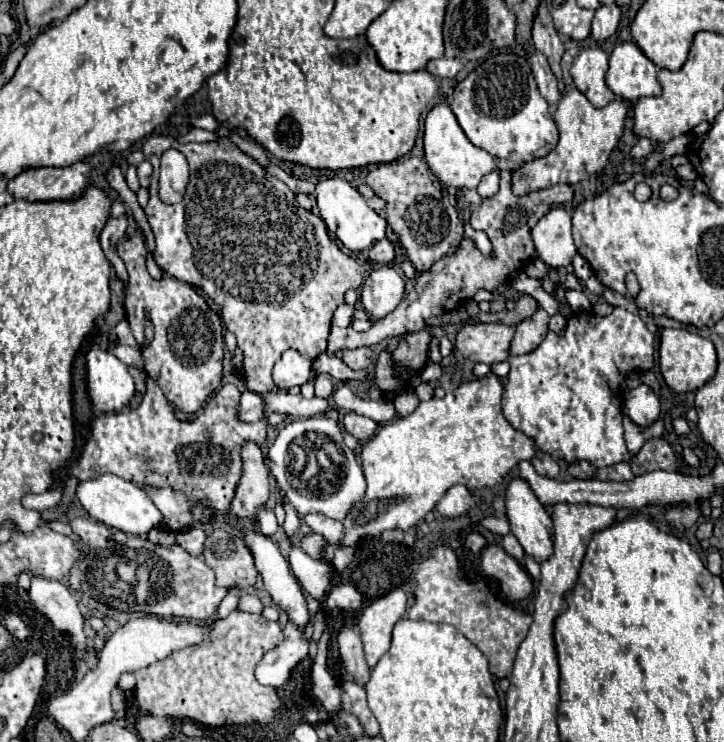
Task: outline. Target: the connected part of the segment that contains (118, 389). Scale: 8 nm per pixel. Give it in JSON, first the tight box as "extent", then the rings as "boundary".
{"extent":[86,346,135,412],"boundary":[[[93,346],[86,353],[87,390],[93,406],[101,412],[119,412],[135,394],[127,366],[113,352]]]}

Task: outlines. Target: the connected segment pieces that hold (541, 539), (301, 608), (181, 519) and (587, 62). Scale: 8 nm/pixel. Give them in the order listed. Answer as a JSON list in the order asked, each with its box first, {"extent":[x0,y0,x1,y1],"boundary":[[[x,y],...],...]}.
[{"extent":[507,478,553,562],"boundary":[[[513,478],[507,488],[507,518],[511,526],[511,534],[519,540],[525,554],[531,556],[535,562],[545,562],[553,554],[553,522],[543,504],[531,492],[529,484],[521,478]]]},{"extent":[245,532,309,626],"boundary":[[[247,532],[247,534],[245,534],[245,542],[247,542],[247,546],[249,546],[251,552],[253,552],[255,566],[257,566],[257,570],[259,570],[259,574],[261,574],[261,578],[263,578],[263,584],[265,584],[267,592],[271,594],[273,602],[275,602],[283,612],[287,612],[287,616],[289,616],[295,624],[305,626],[307,620],[309,620],[307,602],[305,602],[305,598],[303,598],[303,592],[301,592],[299,582],[295,580],[295,576],[293,576],[291,570],[289,570],[289,562],[283,558],[283,554],[281,554],[281,550],[277,548],[277,544],[275,544],[271,538],[267,538],[267,536],[263,536],[263,534],[255,534],[255,532]]]},{"extent":[145,486,195,532],"boundary":[[[145,486],[145,490],[149,498],[155,502],[155,506],[161,510],[165,528],[173,532],[181,532],[195,524],[191,516],[193,502],[183,492],[175,492],[171,488],[153,488],[153,486]]]},{"extent":[571,48,615,108],"boundary":[[[601,48],[583,50],[571,66],[573,84],[577,86],[579,92],[587,96],[587,100],[595,108],[603,108],[615,98],[615,94],[605,84],[605,72],[607,72],[607,54]]]}]

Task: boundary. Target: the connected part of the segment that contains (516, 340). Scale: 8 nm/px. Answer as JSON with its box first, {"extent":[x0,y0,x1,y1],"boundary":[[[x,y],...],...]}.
{"extent":[511,308,549,356],"boundary":[[[539,308],[529,320],[523,320],[517,324],[515,336],[511,340],[511,356],[521,356],[533,352],[547,336],[547,324],[549,324],[549,314]]]}

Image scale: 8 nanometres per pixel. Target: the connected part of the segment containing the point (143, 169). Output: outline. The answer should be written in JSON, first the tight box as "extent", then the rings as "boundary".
{"extent":[137,160,153,188],"boundary":[[[143,160],[143,162],[137,166],[137,176],[139,176],[139,182],[141,182],[141,186],[143,186],[143,188],[149,188],[151,172],[153,172],[153,168],[151,168],[149,160]]]}

